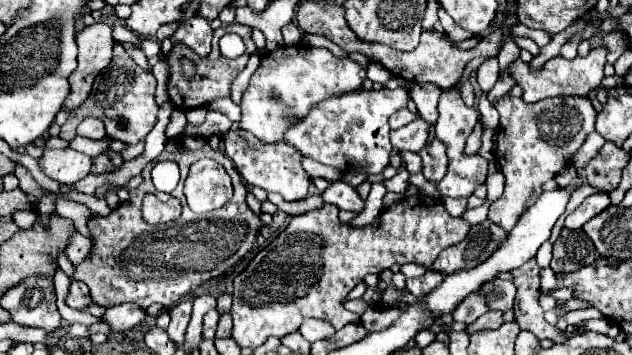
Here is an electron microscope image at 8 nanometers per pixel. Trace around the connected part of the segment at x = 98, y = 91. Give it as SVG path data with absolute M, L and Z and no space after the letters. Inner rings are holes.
M114 45L114 57L108 65L106 71L102 71L95 79L90 97L74 109L72 117L62 125L60 137L64 141L72 141L76 137L76 127L84 117L96 117L104 123L106 135L112 139L120 139L126 145L136 145L142 141L148 131L156 125L158 121L158 111L160 107L154 101L154 91L156 91L156 77L152 73L146 73L142 67L134 63L134 59L128 55L128 51L122 45Z

